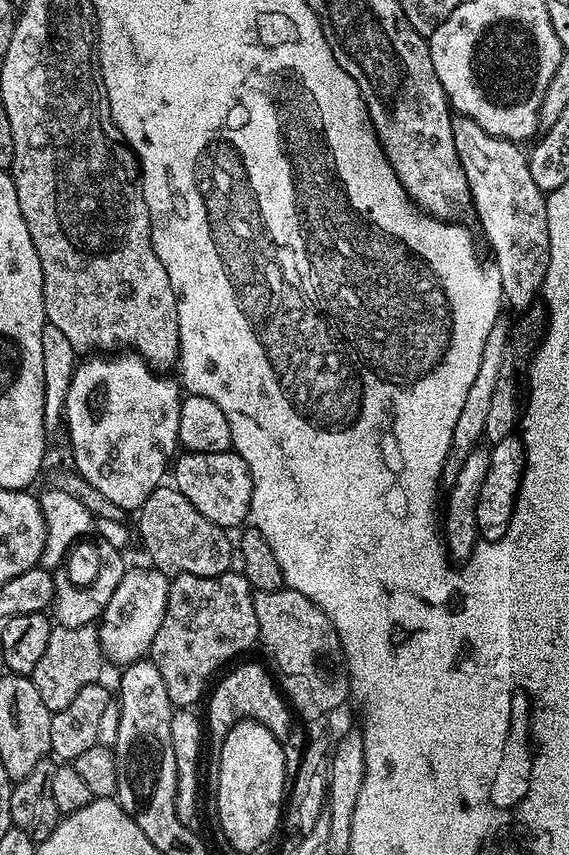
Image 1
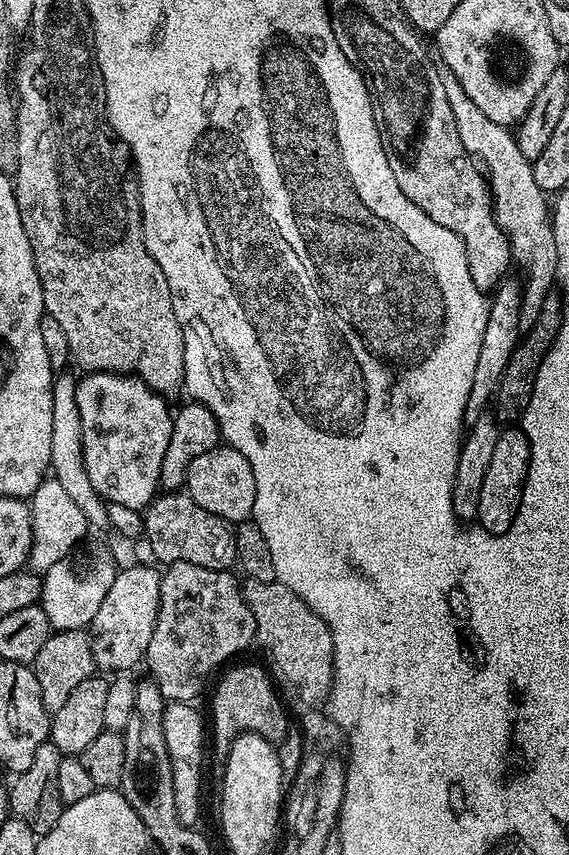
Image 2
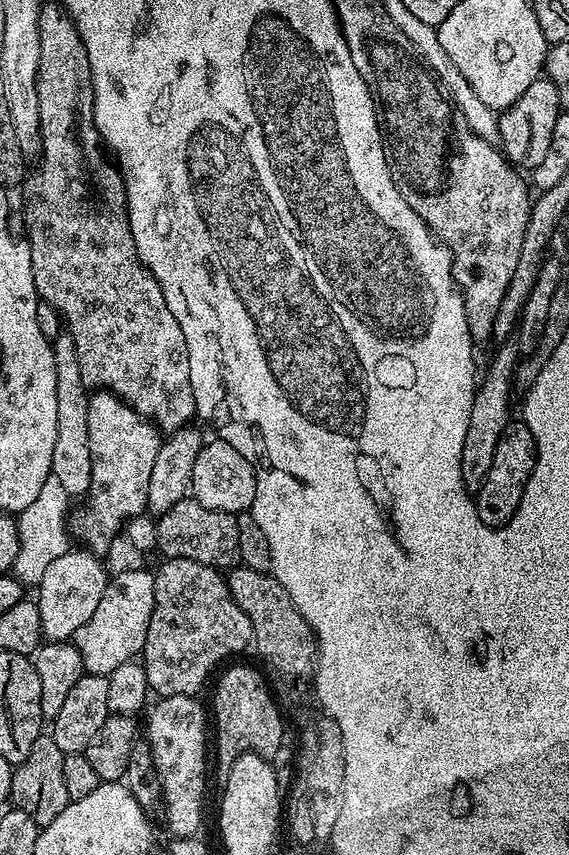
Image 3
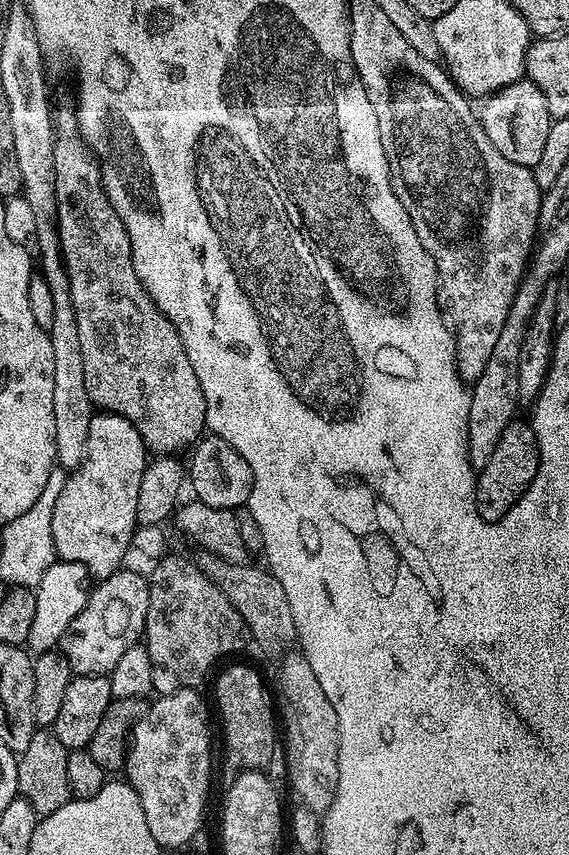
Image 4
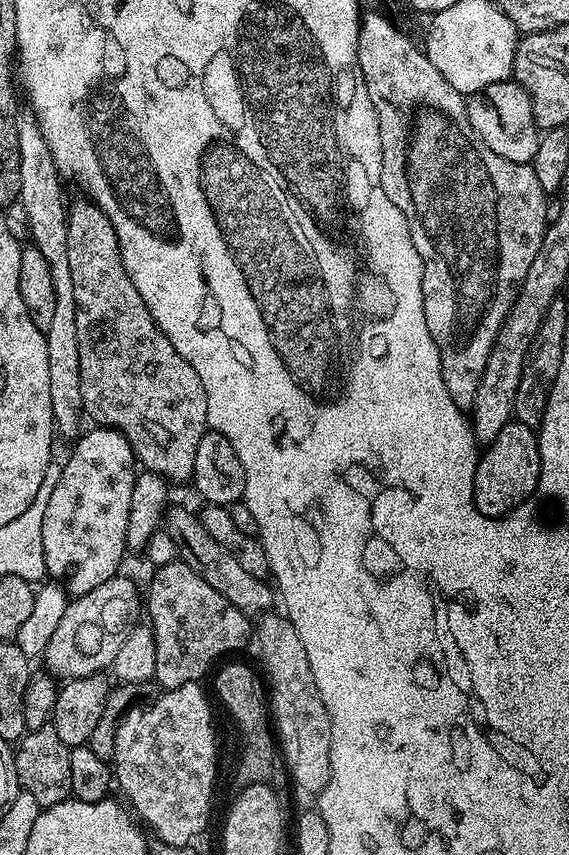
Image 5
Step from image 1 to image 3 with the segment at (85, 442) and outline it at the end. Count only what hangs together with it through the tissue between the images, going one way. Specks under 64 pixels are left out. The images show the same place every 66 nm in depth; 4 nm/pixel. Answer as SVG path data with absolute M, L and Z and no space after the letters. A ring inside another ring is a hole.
M96 390L89 395L89 444L93 458L93 473L90 474L90 486L86 495L88 509L81 516L73 515L70 520L70 532L81 540L85 549L97 554L112 544L116 535L134 516L143 516L148 512L148 491L150 490L150 470L154 470L154 458L162 443L162 433L151 420L139 416L124 400L118 399L113 392Z

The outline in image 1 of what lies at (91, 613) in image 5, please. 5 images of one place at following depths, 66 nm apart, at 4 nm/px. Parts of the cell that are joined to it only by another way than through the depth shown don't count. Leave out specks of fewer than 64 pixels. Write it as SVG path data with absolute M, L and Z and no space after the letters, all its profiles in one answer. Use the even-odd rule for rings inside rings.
M151 566L129 567L125 571L122 582L118 582L118 590L114 590L110 602L106 602L106 610L98 621L100 645L109 665L127 666L151 653L154 634L158 634L158 626L162 626L166 614L169 583L169 577Z

